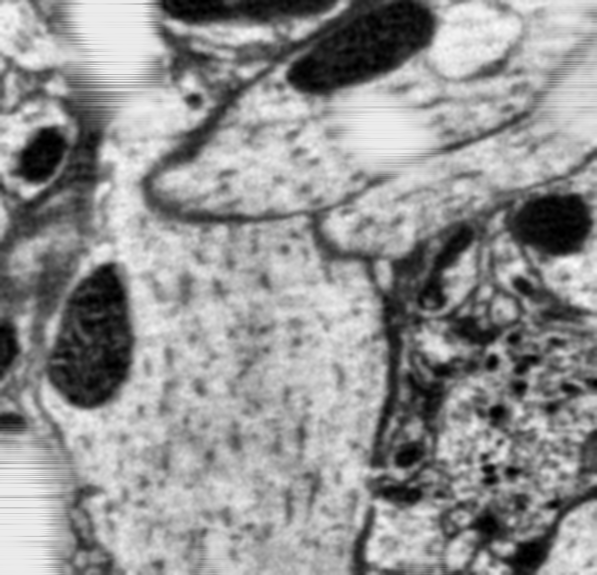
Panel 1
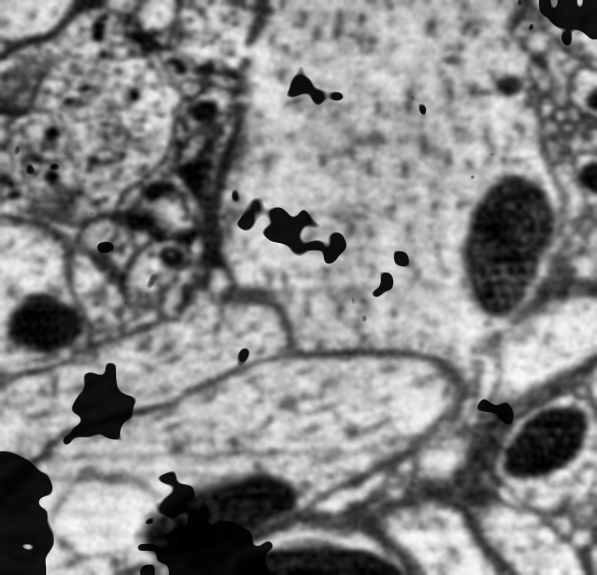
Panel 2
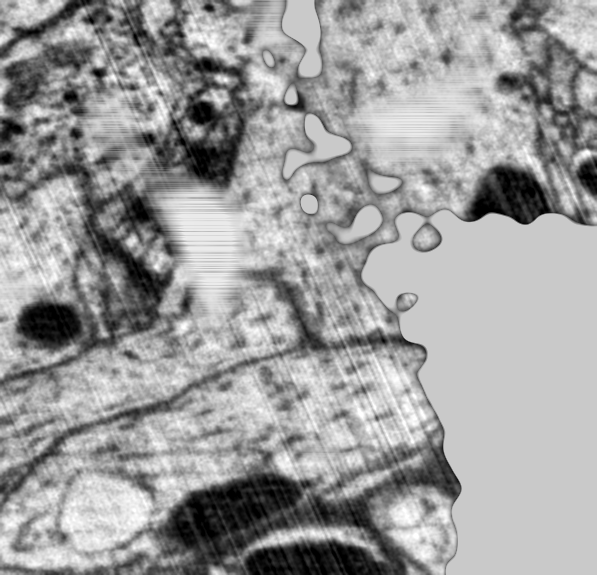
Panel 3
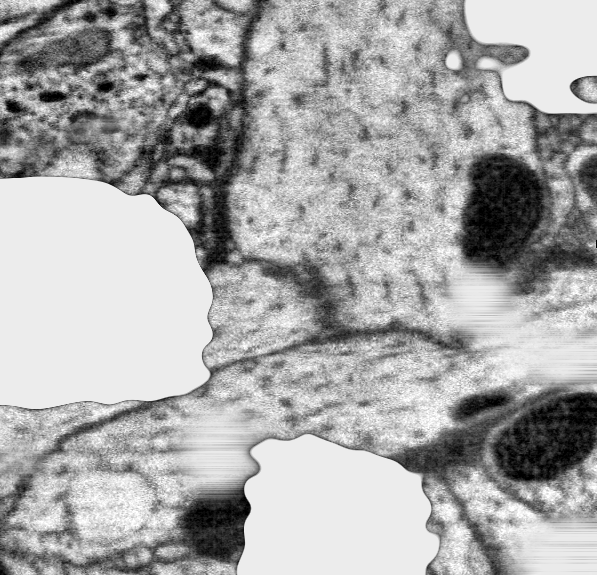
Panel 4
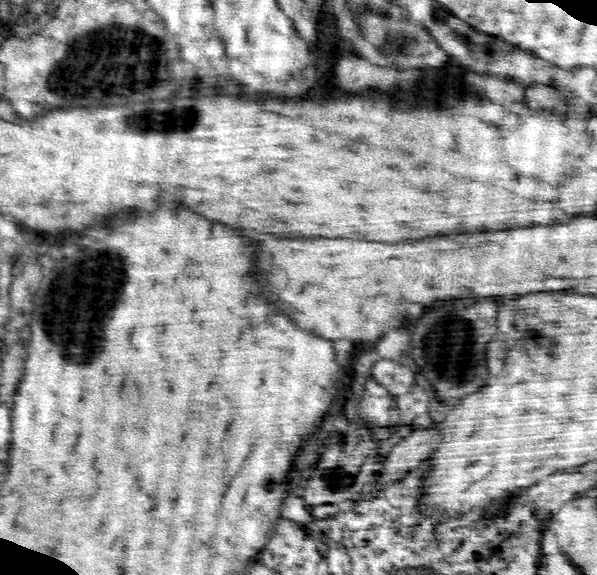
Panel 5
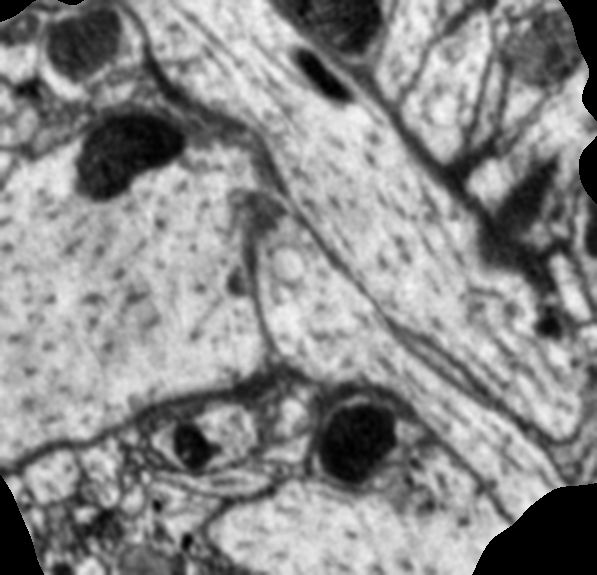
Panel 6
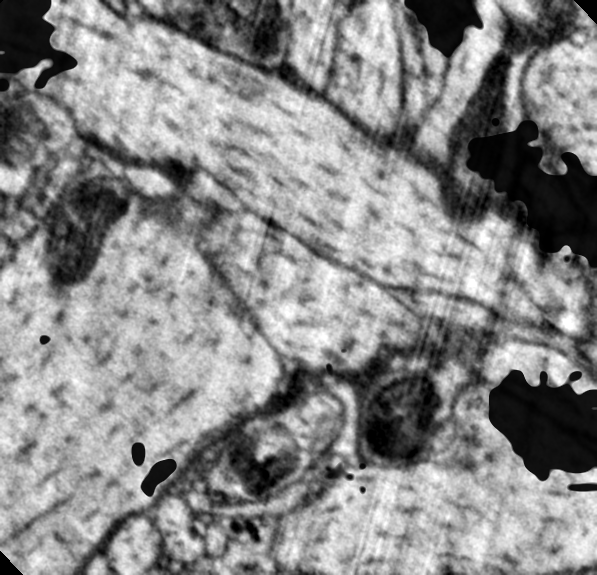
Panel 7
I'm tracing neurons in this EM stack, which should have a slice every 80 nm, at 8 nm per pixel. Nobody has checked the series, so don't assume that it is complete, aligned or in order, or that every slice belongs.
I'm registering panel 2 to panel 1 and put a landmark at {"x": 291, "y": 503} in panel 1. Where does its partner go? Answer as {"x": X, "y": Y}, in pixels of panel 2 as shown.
{"x": 327, "y": 74}

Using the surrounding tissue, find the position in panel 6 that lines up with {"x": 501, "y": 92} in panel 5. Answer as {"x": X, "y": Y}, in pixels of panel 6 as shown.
{"x": 580, "y": 298}

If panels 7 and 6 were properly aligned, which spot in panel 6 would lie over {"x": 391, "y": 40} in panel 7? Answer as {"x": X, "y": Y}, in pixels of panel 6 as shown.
{"x": 470, "y": 86}

